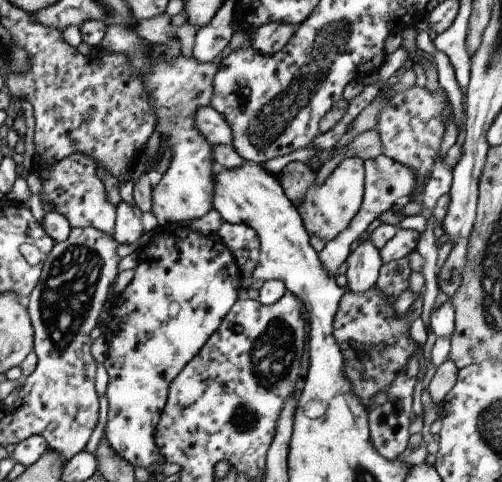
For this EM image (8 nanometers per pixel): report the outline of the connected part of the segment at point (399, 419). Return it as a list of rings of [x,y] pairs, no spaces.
[[[416,344],[415,351],[408,359],[407,365],[392,379],[391,385],[386,389],[386,401],[380,406],[370,407],[367,411],[367,423],[369,426],[369,439],[374,450],[386,460],[396,460],[397,455],[405,451],[408,443],[408,427],[412,421],[412,393],[416,375],[419,371],[418,361],[421,349]]]

